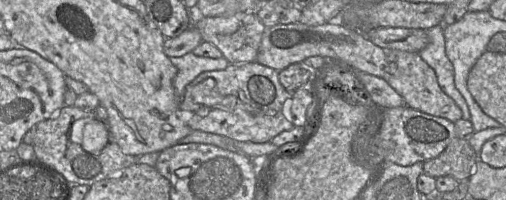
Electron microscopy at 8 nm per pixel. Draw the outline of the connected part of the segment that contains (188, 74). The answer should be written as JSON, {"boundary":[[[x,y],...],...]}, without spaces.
{"boundary":[[[189,52],[181,57],[170,58],[177,68],[177,74],[173,80],[176,95],[181,100],[185,87],[192,82],[200,73],[205,71],[223,70],[229,62],[223,56],[221,58],[209,58],[197,56]]]}

